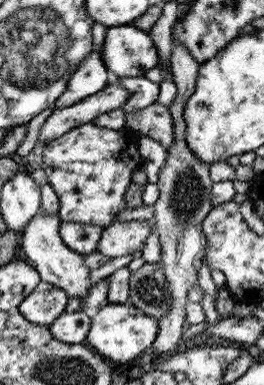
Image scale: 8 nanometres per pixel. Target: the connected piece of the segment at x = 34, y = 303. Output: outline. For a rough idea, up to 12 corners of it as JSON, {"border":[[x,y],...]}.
{"border":[[39,281],[16,310],[31,324],[48,326],[68,296]]}

